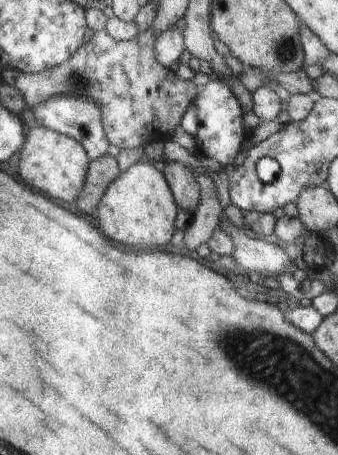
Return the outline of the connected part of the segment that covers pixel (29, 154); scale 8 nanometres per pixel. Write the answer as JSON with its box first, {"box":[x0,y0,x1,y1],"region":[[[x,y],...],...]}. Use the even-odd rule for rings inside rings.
{"box":[20,126,91,203],"region":[[[36,126],[27,129],[26,144],[20,153],[20,177],[24,179],[24,183],[40,191],[46,191],[50,197],[62,199],[66,203],[74,203],[79,198],[86,184],[88,165],[91,165],[88,161],[90,155],[84,151],[80,142],[76,142],[72,137],[56,133],[55,130]]]}

